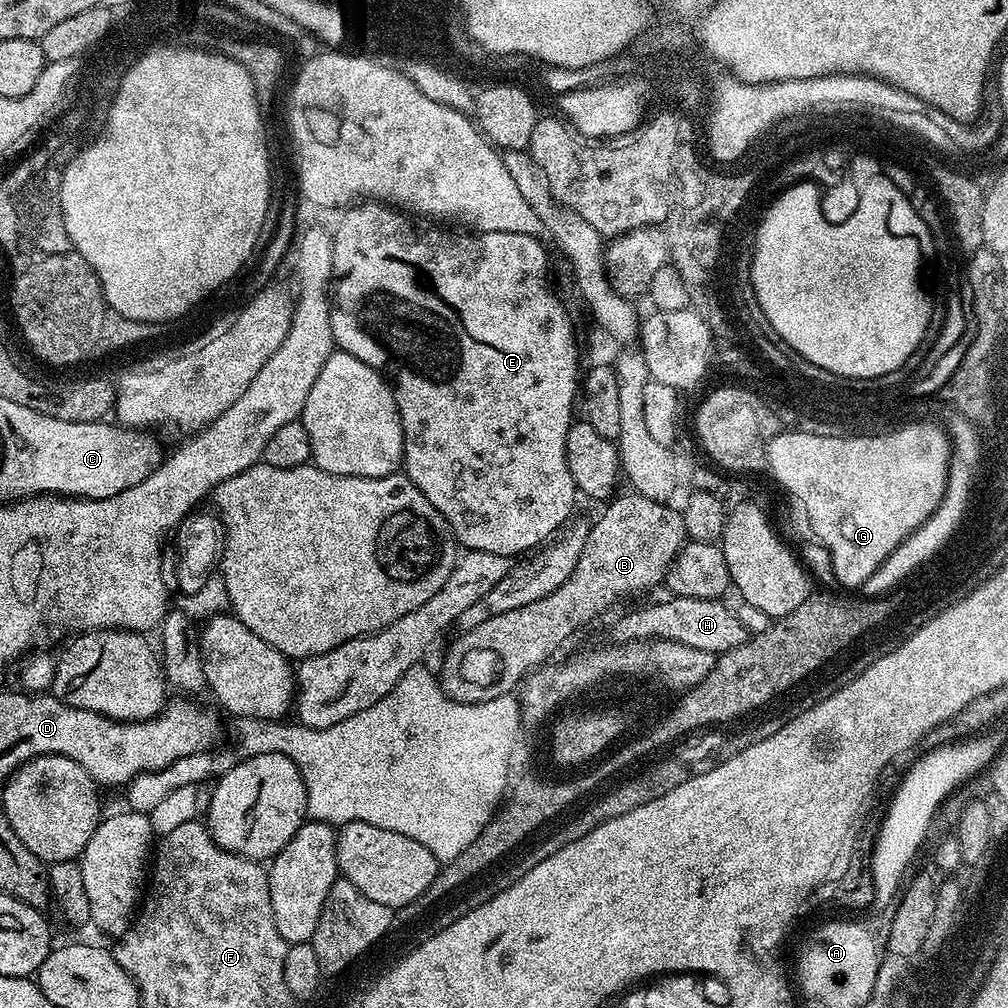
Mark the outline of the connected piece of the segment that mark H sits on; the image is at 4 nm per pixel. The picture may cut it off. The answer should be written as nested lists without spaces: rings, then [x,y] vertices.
[[[672,596],[661,604],[652,604],[649,608],[640,608],[629,616],[624,616],[612,628],[615,641],[642,639],[647,636],[673,640],[695,649],[723,654],[742,646],[749,640],[750,633],[739,621],[735,611],[724,605],[723,599],[686,598]]]

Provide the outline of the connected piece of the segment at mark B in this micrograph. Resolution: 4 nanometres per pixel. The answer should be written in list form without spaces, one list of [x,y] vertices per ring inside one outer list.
[[[628,490],[625,496],[619,496],[620,495],[617,495],[615,498],[609,499],[607,503],[603,505],[603,508],[605,507],[604,513],[602,513],[596,521],[591,521],[588,529],[588,537],[582,546],[582,554],[578,558],[578,566],[574,566],[570,578],[559,590],[552,592],[546,598],[538,598],[538,602],[530,602],[530,606],[518,606],[518,610],[506,610],[506,614],[494,614],[494,618],[486,618],[486,622],[481,622],[478,626],[474,626],[473,628],[459,633],[461,636],[449,646],[448,653],[444,656],[444,665],[441,666],[440,672],[438,671],[438,683],[440,688],[451,700],[466,702],[467,704],[477,704],[478,702],[490,702],[490,698],[498,698],[499,696],[515,693],[521,681],[523,681],[529,673],[533,672],[535,668],[551,661],[553,657],[555,657],[552,655],[554,655],[583,624],[588,624],[595,616],[602,615],[611,604],[616,604],[619,600],[626,599],[627,596],[636,596],[639,592],[648,592],[651,588],[658,587],[659,584],[661,587],[661,585],[665,583],[674,558],[686,543],[683,511],[681,511],[679,507],[671,508],[671,503],[646,498],[635,490]]]

